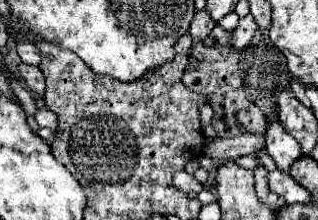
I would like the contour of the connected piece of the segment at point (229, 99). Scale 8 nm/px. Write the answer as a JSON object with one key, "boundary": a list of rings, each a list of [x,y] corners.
{"boundary":[[[217,25],[207,39],[199,41],[189,55],[189,65],[183,73],[183,85],[189,91],[203,93],[207,97],[207,103],[213,107],[213,127],[217,131],[217,137],[235,137],[243,131],[263,135],[267,129],[265,113],[251,101],[249,93],[245,91],[239,73],[239,49],[233,49],[229,45],[229,39],[231,33]]]}

